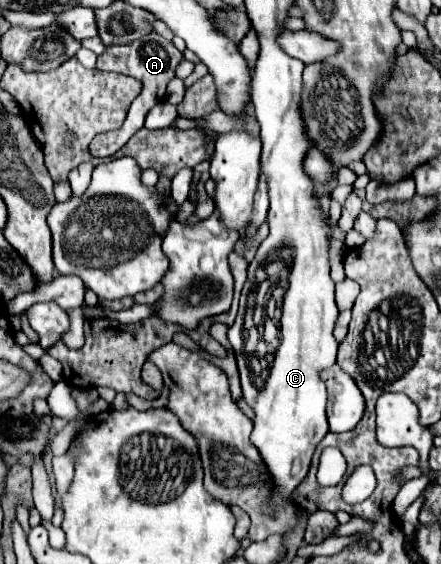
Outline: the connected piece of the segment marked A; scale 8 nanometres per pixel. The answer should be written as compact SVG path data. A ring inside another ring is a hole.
M151 32L147 36L141 36L139 40L131 42L131 44L125 44L125 46L107 46L105 54L101 54L97 58L97 70L103 70L103 72L117 72L117 74L125 74L125 76L133 76L137 78L143 88L141 88L141 94L133 100L129 112L127 112L127 118L123 122L123 126L115 132L103 132L99 136L93 138L93 144L89 146L91 154L93 156L113 156L119 148L123 148L127 144L127 140L141 128L147 112L159 102L165 98L167 94L167 84L175 78L175 68L177 64L183 60L183 54L173 46L173 42L165 40L163 36Z

